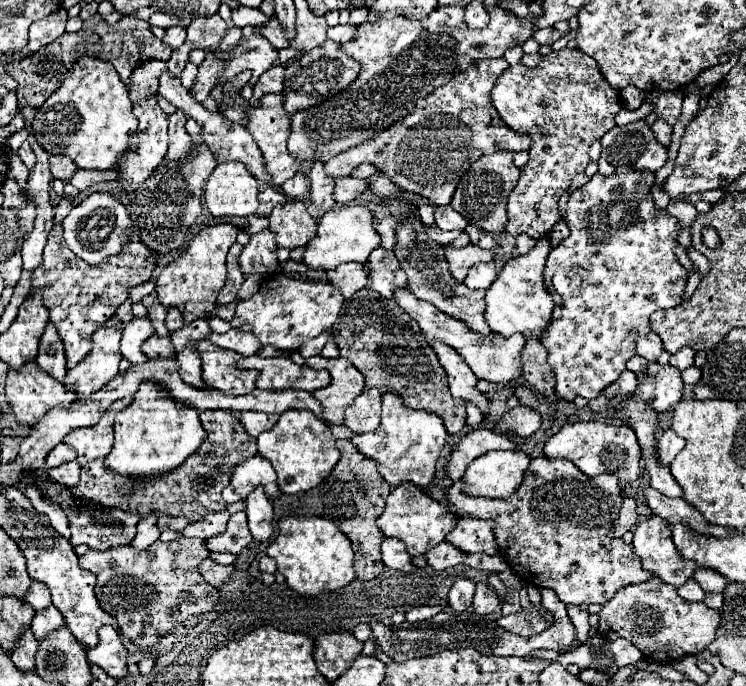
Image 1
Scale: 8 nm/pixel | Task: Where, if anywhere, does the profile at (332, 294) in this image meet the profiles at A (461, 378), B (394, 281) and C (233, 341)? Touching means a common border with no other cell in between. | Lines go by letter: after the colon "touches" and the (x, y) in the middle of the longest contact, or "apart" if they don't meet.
A: apart
B: apart
C: touches (257, 338)

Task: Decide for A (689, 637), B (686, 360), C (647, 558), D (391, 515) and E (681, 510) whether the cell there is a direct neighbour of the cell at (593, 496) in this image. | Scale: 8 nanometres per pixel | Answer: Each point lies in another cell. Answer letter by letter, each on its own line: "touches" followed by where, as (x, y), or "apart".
A: touches (625, 586)
B: apart
C: touches (640, 560)
D: touches (454, 510)
E: apart

